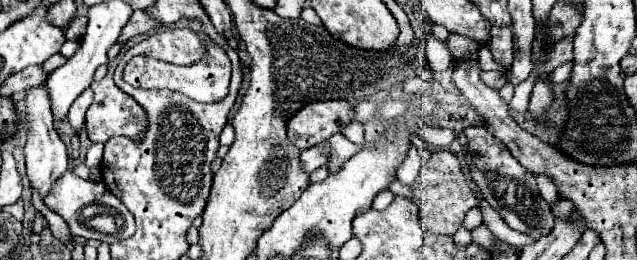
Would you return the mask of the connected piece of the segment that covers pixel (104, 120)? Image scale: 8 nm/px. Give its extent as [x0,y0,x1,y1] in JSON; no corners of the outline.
[85,58,149,143]

